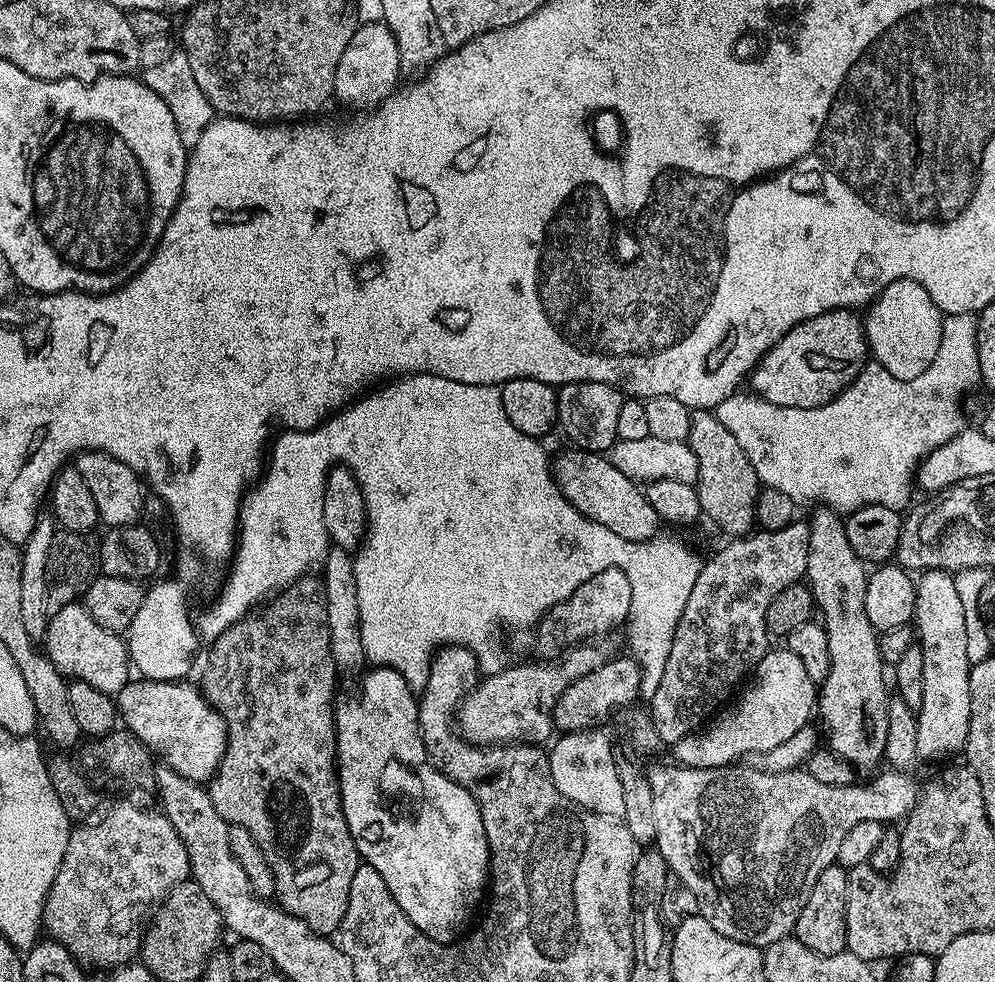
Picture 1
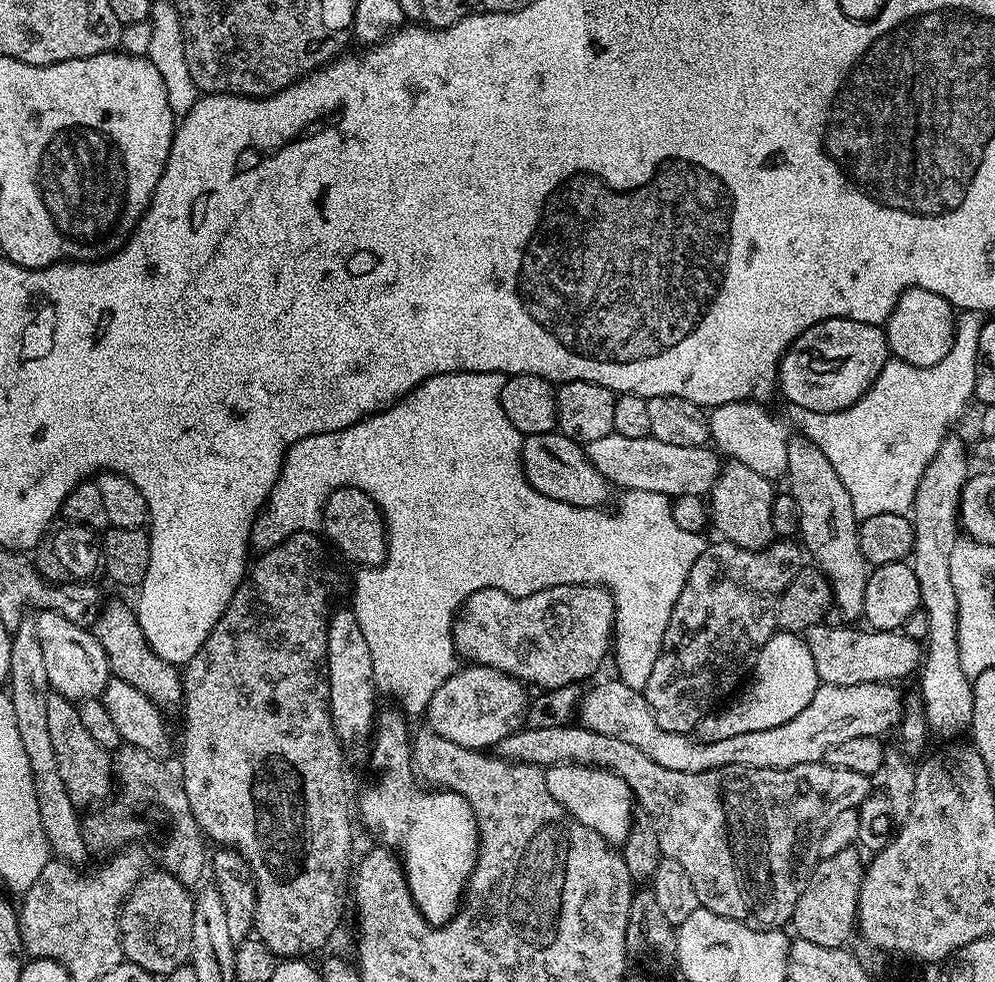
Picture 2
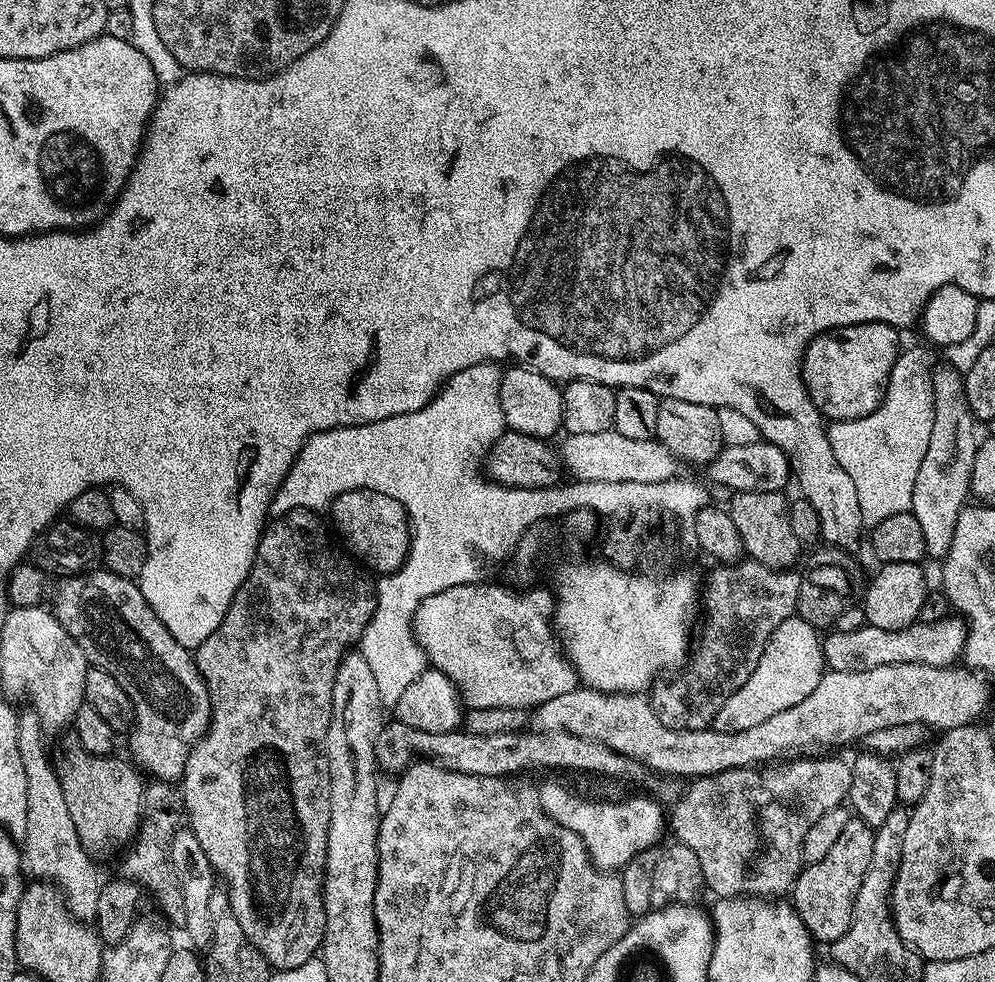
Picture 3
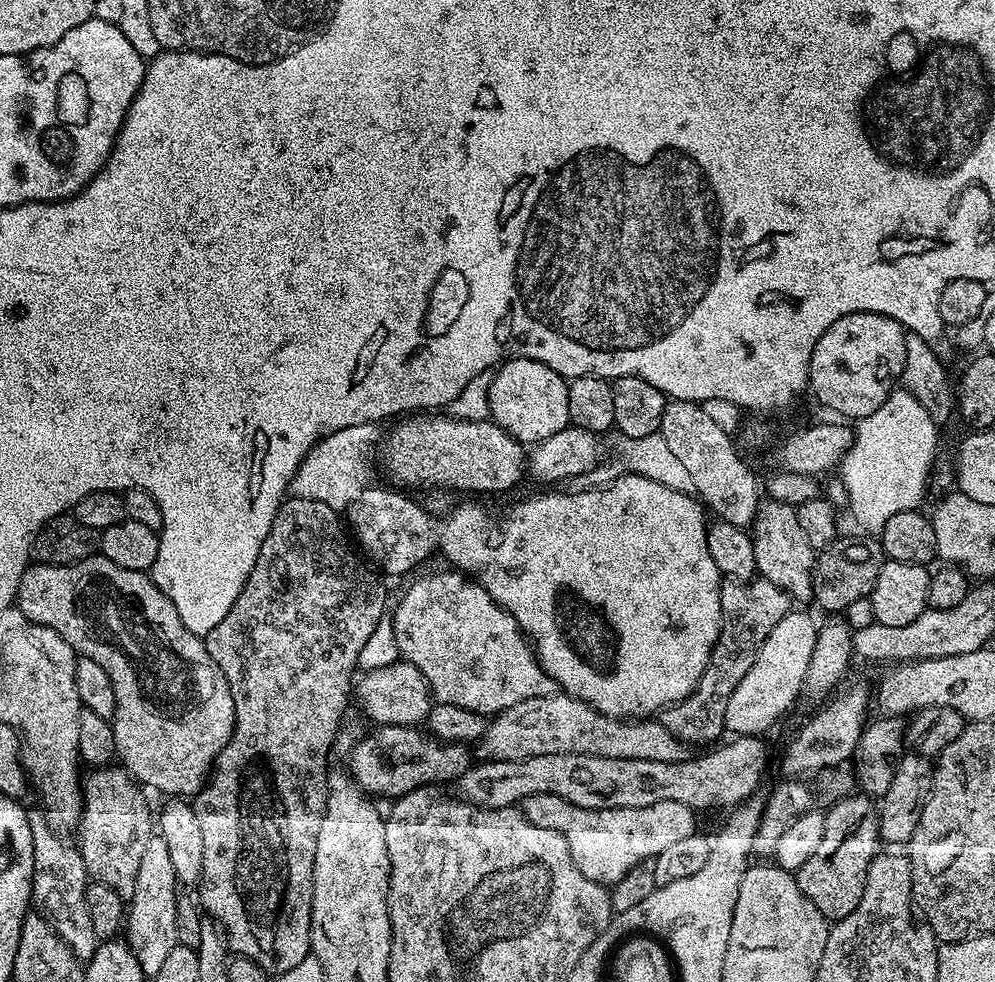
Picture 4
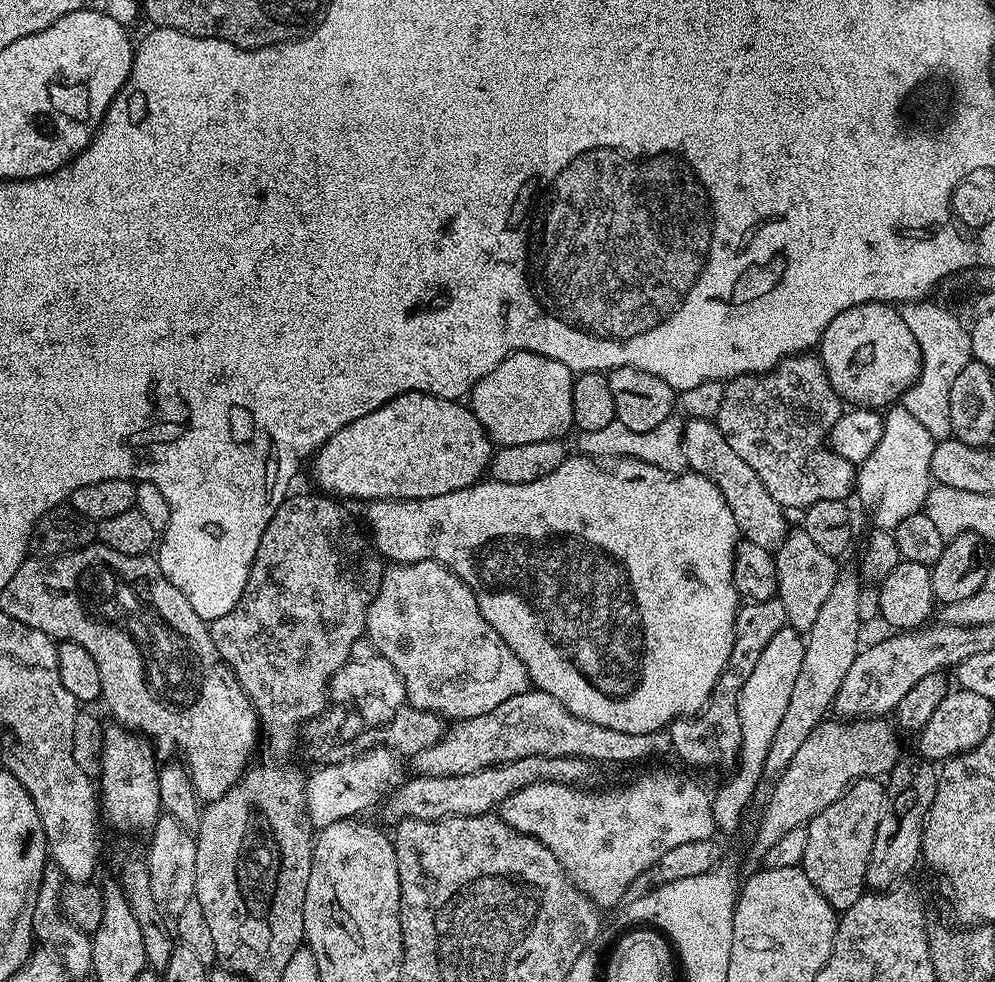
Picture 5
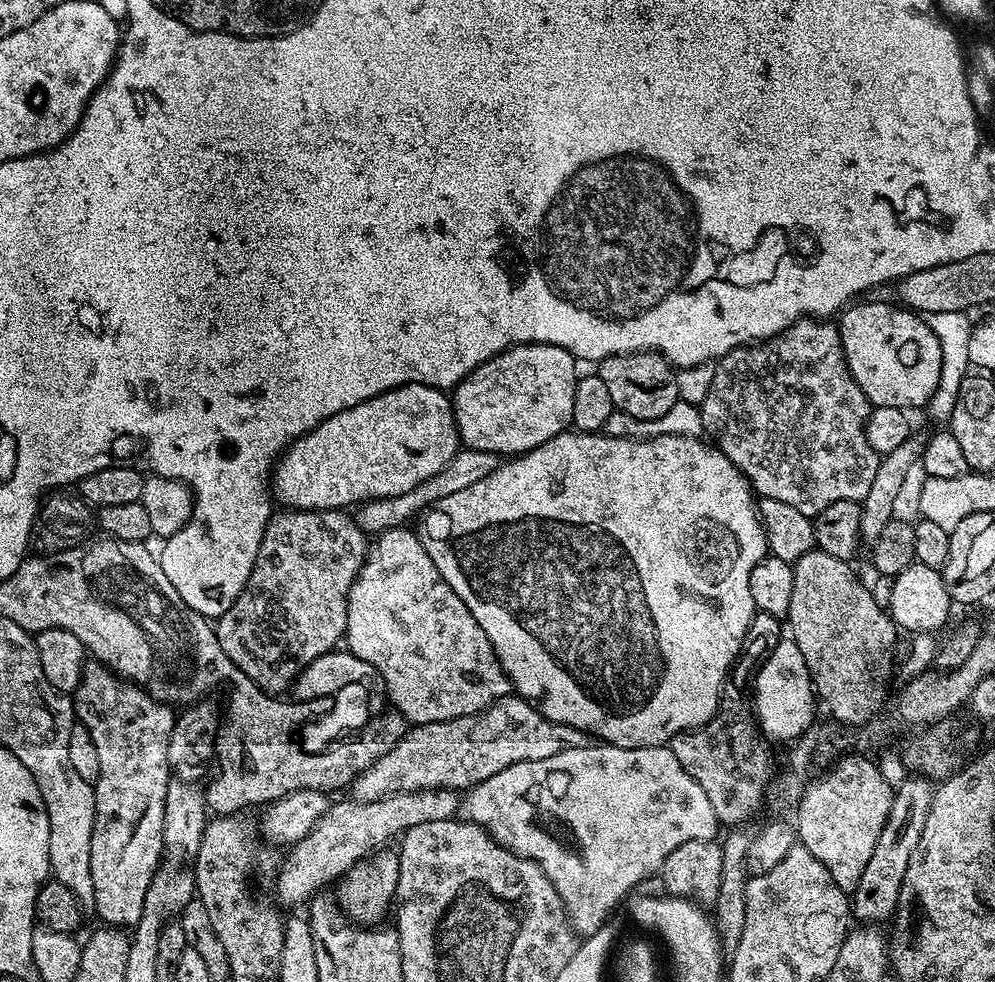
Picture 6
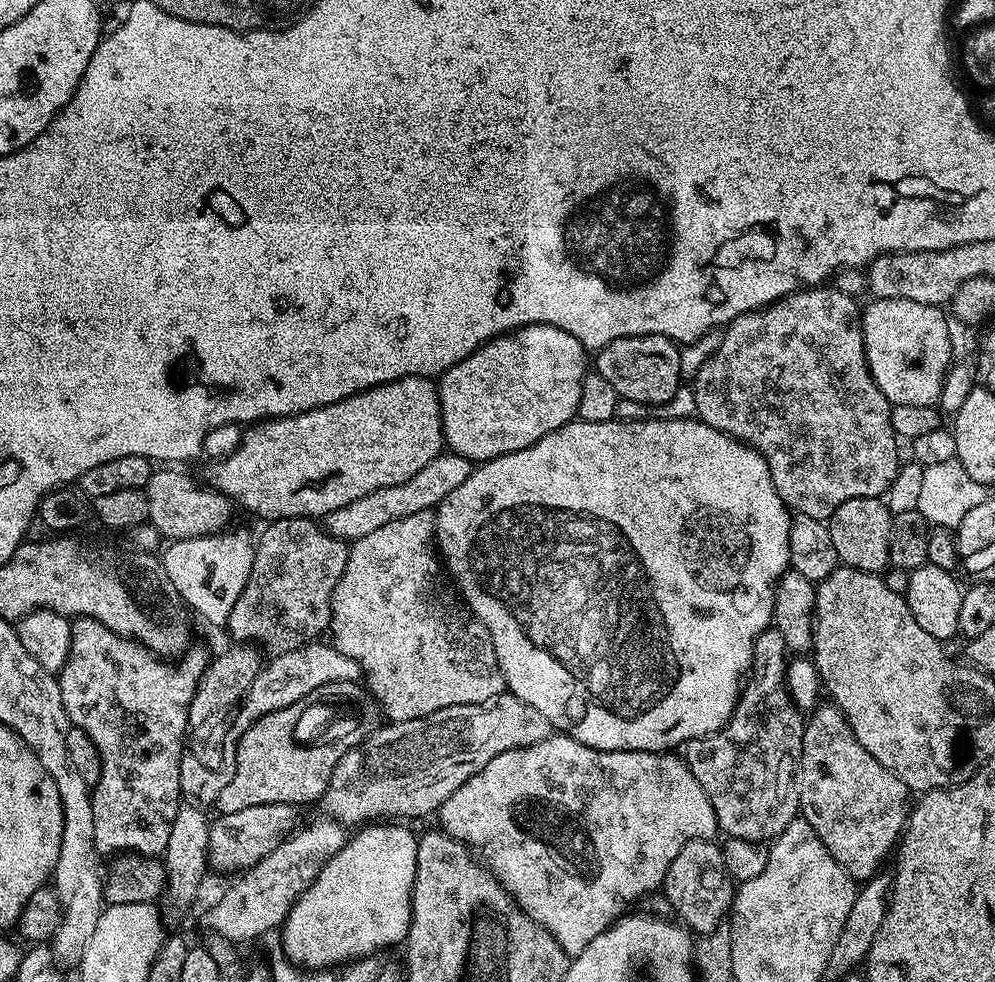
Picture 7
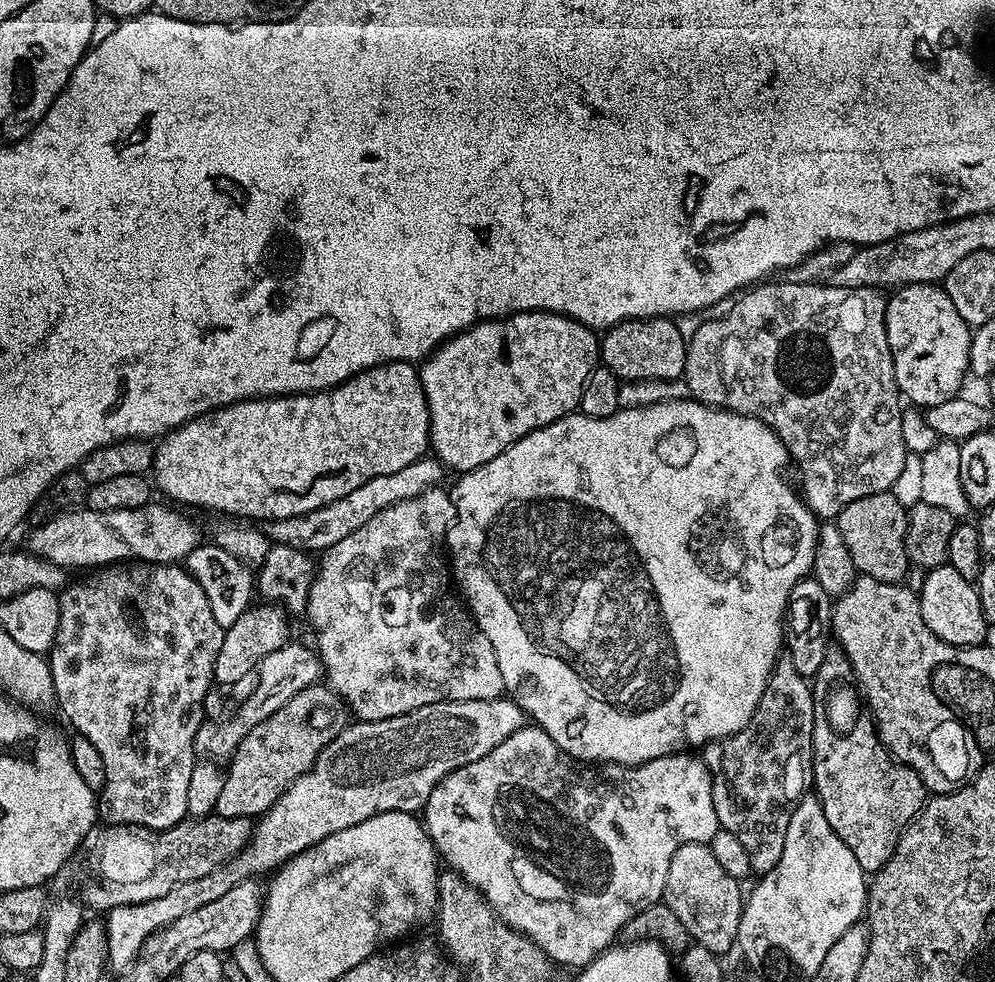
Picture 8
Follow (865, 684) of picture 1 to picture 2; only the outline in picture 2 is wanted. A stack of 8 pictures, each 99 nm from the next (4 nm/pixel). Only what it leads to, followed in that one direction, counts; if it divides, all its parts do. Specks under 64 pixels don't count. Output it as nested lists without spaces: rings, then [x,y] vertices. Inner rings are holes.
[[[792,438],[788,441],[786,469],[786,481],[792,487],[789,488],[790,495],[794,502],[798,502],[798,536],[811,563],[828,579],[834,605],[845,621],[856,622],[864,614],[864,580],[862,572],[860,576],[862,557],[858,546],[858,521],[854,514],[854,502],[850,502],[850,493],[846,491],[846,486],[842,486],[838,470],[830,466],[830,458],[826,458],[826,454],[822,454],[822,450],[818,450],[818,446],[814,446],[806,438],[799,439]]]

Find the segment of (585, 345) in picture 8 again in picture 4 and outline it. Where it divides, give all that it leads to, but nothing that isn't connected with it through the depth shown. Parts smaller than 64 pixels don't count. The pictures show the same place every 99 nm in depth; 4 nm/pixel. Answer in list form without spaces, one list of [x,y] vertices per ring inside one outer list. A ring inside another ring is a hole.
[[[521,356],[509,358],[495,369],[492,385],[488,387],[488,414],[493,424],[503,432],[508,432],[515,440],[525,446],[541,444],[550,434],[558,434],[558,430],[569,427],[570,398],[568,397],[568,380],[558,374],[550,366],[542,362],[534,362]]]

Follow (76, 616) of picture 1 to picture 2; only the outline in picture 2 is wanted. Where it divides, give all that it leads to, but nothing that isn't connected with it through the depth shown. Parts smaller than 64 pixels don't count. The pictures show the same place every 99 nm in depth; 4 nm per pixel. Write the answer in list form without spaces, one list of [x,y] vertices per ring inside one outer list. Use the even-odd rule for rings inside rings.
[[[40,612],[35,621],[38,642],[42,646],[42,659],[46,662],[49,689],[73,702],[99,698],[110,679],[110,669],[106,650],[102,650],[95,631],[83,624],[70,622],[70,618],[57,612]]]

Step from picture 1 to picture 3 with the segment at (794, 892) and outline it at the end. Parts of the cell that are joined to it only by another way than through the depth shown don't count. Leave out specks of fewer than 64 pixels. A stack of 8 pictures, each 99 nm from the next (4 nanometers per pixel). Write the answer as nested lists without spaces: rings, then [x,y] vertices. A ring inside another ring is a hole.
[[[398,718],[385,723],[382,734],[378,734],[376,743],[376,763],[393,774],[399,774],[417,758],[435,760],[443,768],[454,770],[458,774],[474,774],[475,776],[515,777],[515,772],[530,768],[566,768],[578,772],[597,772],[600,776],[624,776],[630,768],[626,754],[618,754],[618,750],[610,750],[610,746],[602,746],[602,742],[594,742],[586,738],[578,738],[578,734],[565,732],[507,732],[506,734],[470,734],[467,730],[430,734],[426,730],[414,730],[414,726],[406,726]],[[824,754],[821,760],[812,760],[816,758],[796,758],[785,768],[776,769],[776,766],[768,766],[761,770],[759,767],[750,768],[731,768],[725,772],[720,772],[717,776],[698,776],[691,781],[692,784],[680,796],[680,801],[670,808],[670,832],[673,832],[675,839],[679,843],[685,844],[690,850],[694,850],[694,858],[698,858],[698,866],[702,866],[702,878],[704,879],[704,888],[713,892],[716,898],[780,898],[783,894],[791,893],[793,884],[800,874],[804,855],[802,846],[806,838],[806,830],[826,814],[826,810],[839,808],[845,803],[850,782],[852,781],[852,770],[849,761],[831,760],[831,755]]]

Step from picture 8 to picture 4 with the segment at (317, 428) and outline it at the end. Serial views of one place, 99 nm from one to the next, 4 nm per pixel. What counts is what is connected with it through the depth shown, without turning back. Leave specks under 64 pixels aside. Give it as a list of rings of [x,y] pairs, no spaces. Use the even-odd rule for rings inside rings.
[[[412,414],[409,415],[407,418],[401,419],[399,423],[400,425],[397,426],[396,429],[393,430],[392,433],[388,436],[388,476],[390,479],[393,480],[393,485],[399,486],[401,489],[404,490],[412,490],[408,488],[453,488],[456,492],[508,492],[511,490],[512,487],[515,486],[516,483],[519,482],[520,479],[525,479],[526,476],[526,448],[525,445],[521,444],[520,441],[515,440],[515,438],[510,435],[508,432],[503,432],[503,430],[498,427],[498,425],[493,424],[491,419],[486,420],[458,420],[455,416],[451,414],[445,414],[445,416],[440,416],[444,414]]]

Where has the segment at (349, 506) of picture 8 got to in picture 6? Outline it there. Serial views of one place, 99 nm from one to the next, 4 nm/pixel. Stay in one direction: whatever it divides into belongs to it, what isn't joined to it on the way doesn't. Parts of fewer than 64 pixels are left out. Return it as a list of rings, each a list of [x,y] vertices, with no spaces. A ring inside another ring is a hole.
[[[461,447],[454,459],[438,474],[434,474],[434,478],[422,482],[422,486],[414,486],[414,490],[406,490],[406,494],[398,494],[390,498],[365,500],[355,509],[356,524],[365,534],[379,534],[391,528],[405,527],[409,522],[415,521],[429,504],[438,502],[449,494],[458,494],[458,490],[466,490],[466,486],[474,486],[474,482],[482,482],[482,478],[486,478],[486,474],[499,468],[501,463],[501,457],[495,456],[493,452]]]

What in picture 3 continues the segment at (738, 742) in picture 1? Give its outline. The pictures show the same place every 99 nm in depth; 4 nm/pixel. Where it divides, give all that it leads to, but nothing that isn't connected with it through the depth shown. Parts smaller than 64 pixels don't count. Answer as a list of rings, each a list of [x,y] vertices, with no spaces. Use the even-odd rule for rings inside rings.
[[[794,615],[786,622],[782,622],[782,626],[774,630],[774,634],[770,634],[770,642],[766,642],[762,658],[758,658],[758,666],[754,666],[754,674],[750,674],[750,678],[746,678],[746,682],[742,682],[742,686],[734,690],[730,698],[726,698],[726,702],[722,702],[718,714],[711,722],[711,727],[718,729],[719,732],[737,732],[750,730],[750,726],[759,726],[761,722],[766,722],[766,718],[771,718],[782,710],[790,710],[790,706],[798,706],[798,702],[802,702],[802,698],[809,696],[814,691],[814,686],[818,686],[825,671],[821,633],[813,628],[810,622]]]

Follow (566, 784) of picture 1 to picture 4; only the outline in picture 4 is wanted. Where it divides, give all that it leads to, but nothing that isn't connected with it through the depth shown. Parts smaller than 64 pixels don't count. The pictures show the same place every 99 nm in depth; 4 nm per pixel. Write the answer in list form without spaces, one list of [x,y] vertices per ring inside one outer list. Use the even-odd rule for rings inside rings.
[[[534,794],[522,802],[522,811],[534,826],[558,830],[558,834],[566,838],[578,870],[582,870],[586,878],[605,886],[616,885],[638,862],[653,859],[697,831],[697,813],[674,800],[662,800],[641,808],[592,810],[574,806],[554,794]]]

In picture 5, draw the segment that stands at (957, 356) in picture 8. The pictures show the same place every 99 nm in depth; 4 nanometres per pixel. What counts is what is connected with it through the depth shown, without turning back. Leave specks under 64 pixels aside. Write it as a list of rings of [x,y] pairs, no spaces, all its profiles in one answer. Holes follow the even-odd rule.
[[[873,302],[850,306],[850,310],[842,310],[830,326],[826,326],[824,335],[820,337],[818,355],[827,370],[830,384],[834,386],[841,401],[857,408],[884,410],[895,405],[909,387],[920,378],[921,351],[919,342],[910,332],[910,326],[902,319],[899,311],[891,303]]]

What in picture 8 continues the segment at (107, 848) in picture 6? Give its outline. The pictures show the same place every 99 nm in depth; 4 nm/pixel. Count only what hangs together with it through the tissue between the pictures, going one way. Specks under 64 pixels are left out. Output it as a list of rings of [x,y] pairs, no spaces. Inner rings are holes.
[[[180,564],[108,566],[89,576],[92,577],[82,581],[81,584],[69,583],[59,593],[58,630],[52,643],[52,651],[47,657],[54,682],[54,700],[58,708],[60,704],[65,718],[76,727],[75,731],[90,738],[90,742],[94,742],[94,747],[98,749],[98,754],[102,754],[102,762],[106,762],[106,786],[98,794],[99,819],[108,826],[130,824],[134,828],[152,828],[156,832],[165,832],[167,828],[182,823],[188,816],[186,794],[190,790],[190,774],[198,763],[196,735],[200,723],[206,719],[206,712],[200,709],[200,703],[207,698],[208,691],[214,688],[216,679],[214,666],[218,650],[222,650],[225,628],[218,626],[218,621],[214,619],[214,610],[210,610],[206,590],[202,590],[202,586],[198,586],[198,582],[189,574],[187,567]]]

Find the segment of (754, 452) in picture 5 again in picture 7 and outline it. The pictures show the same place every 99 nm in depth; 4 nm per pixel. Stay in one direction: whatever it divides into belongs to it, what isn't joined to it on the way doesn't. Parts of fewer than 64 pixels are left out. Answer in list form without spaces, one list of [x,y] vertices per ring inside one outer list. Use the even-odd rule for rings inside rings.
[[[805,286],[799,292],[791,292],[788,296],[783,296],[782,299],[775,300],[774,303],[759,308],[756,312],[742,314],[723,329],[724,337],[722,335],[719,337],[710,359],[694,373],[696,416],[704,423],[714,426],[719,432],[724,432],[740,441],[741,444],[747,444],[749,448],[754,448],[757,452],[762,453],[764,461],[768,463],[770,478],[774,482],[778,494],[793,513],[818,518],[825,522],[832,517],[838,506],[842,506],[842,502],[850,502],[850,498],[883,497],[902,467],[900,452],[896,449],[898,437],[892,428],[894,405],[886,398],[886,394],[882,394],[882,390],[878,390],[878,382],[874,382],[872,372],[868,368],[864,336],[858,330],[848,332],[848,327],[851,324],[853,327],[858,316],[858,304],[857,308],[855,304],[857,301],[852,298],[842,298],[839,287],[828,287]]]

